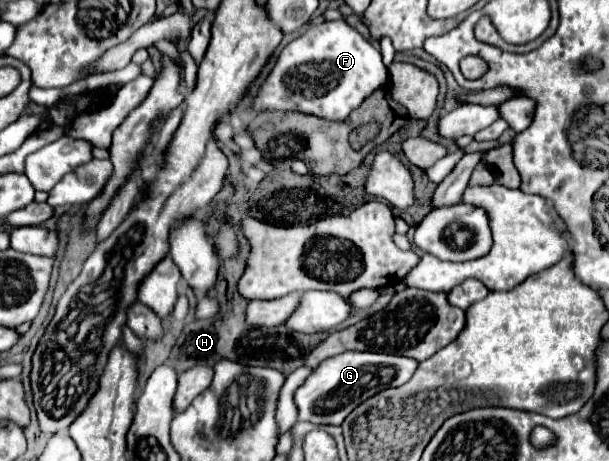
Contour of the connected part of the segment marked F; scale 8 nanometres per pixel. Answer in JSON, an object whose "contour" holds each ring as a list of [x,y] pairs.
{"contour":[[[344,20],[334,22],[322,22],[320,26],[312,26],[306,32],[302,32],[298,38],[288,42],[278,58],[274,60],[274,66],[260,86],[258,94],[252,100],[254,114],[260,114],[264,110],[282,110],[282,112],[302,112],[312,114],[324,120],[346,120],[352,110],[356,110],[374,90],[384,88],[388,84],[388,70],[382,64],[380,52],[352,26],[348,26]]]}

